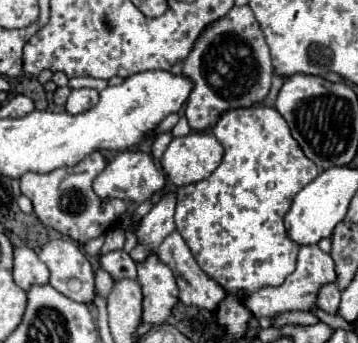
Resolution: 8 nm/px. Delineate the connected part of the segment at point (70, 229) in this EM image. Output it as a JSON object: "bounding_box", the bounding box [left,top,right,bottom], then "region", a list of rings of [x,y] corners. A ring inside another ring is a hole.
{"bounding_box":[21,152,127,244],"region":[[[93,152],[71,168],[53,170],[47,174],[27,172],[25,176],[21,176],[21,194],[25,194],[33,202],[33,210],[45,226],[51,226],[57,232],[61,232],[63,236],[69,236],[69,238],[85,244],[87,240],[97,238],[99,234],[103,234],[105,230],[115,226],[119,216],[127,210],[127,202],[115,200],[115,198],[101,200],[93,192],[91,182],[103,168],[105,168],[105,158],[101,156],[101,152]]]}

